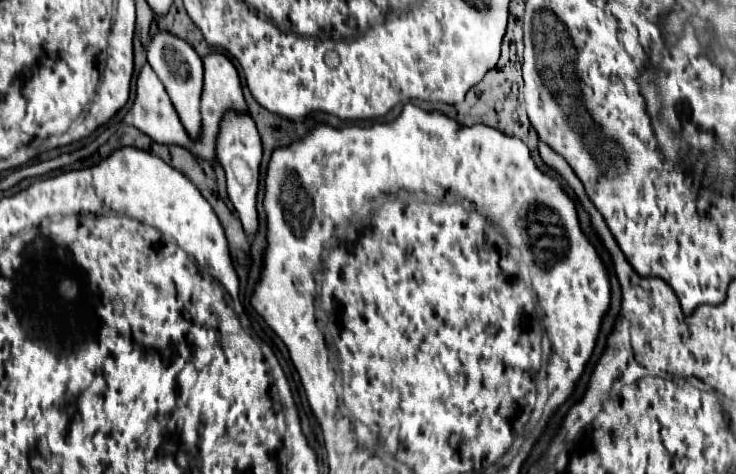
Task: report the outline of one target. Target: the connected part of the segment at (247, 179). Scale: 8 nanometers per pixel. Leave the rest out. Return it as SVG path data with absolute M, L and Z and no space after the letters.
M229 112L229 116L225 116L225 120L221 120L221 130L217 134L217 144L215 144L215 160L225 170L227 194L229 194L229 200L239 214L239 220L241 220L247 236L255 236L257 224L259 224L255 202L257 202L261 154L263 154L261 138L259 138L257 126L251 120L251 116L241 114L241 112Z

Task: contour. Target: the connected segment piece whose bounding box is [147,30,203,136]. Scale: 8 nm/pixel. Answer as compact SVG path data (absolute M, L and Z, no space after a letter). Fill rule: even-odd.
M159 30L147 44L147 62L155 70L155 74L161 78L163 86L167 88L167 94L185 126L185 130L191 136L197 136L201 128L201 116L199 116L199 102L201 102L201 90L203 90L203 64L201 56L181 38L173 36L171 32Z

